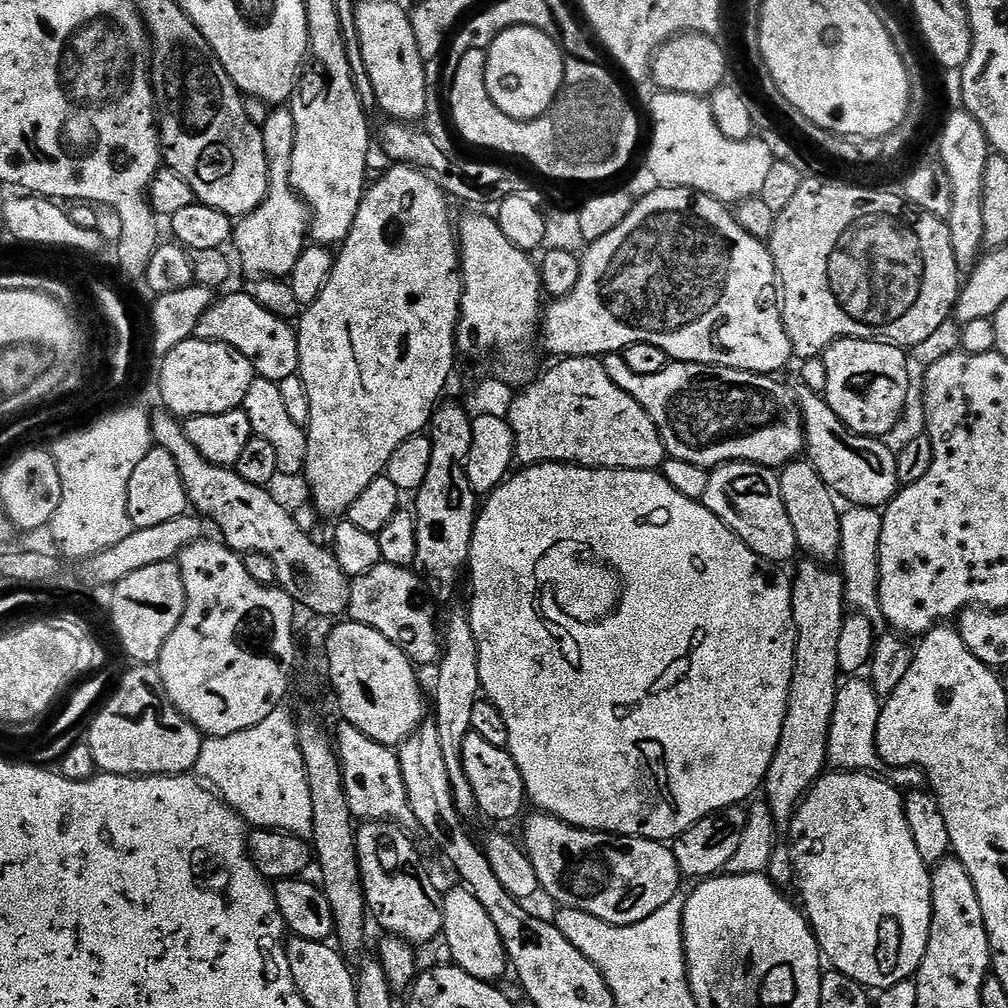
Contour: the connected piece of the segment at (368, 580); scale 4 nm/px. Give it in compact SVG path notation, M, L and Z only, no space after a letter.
M381 562L365 576L355 577L348 590L347 619L354 624L365 624L378 634L390 638L408 655L413 665L435 665L442 655L442 632L432 625L428 604L420 593L422 580L412 568L399 568Z

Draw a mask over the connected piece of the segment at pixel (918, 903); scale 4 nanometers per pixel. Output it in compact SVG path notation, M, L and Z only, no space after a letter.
M835 771L821 775L820 779L808 789L808 795L801 800L799 808L796 809L790 821L790 829L792 828L790 851L794 861L794 872L798 877L798 884L800 880L800 892L804 895L803 911L808 917L812 932L820 944L820 951L826 957L827 963L829 960L832 963L829 965L835 971L854 978L869 990L883 990L903 980L913 979L926 954L932 921L932 873L929 865L922 862L922 854L918 854L918 846L914 846L914 834L910 834L910 822L906 822L904 796L901 789L876 774Z

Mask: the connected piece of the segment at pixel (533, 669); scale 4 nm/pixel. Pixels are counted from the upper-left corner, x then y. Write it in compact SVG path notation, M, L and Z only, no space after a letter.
M529 464L521 467L519 471L509 475L504 483L487 493L485 500L488 501L485 504L483 501L479 509L476 525L472 531L472 555L470 557L472 608L469 607L467 613L474 630L474 638L478 642L480 687L486 699L494 706L498 706L498 711L502 713L502 718L506 722L508 731L506 747L522 774L527 799L531 803L533 800L539 811L547 812L549 816L557 816L559 820L573 824L576 828L585 828L591 832L613 832L615 836L641 836L647 840L661 842L675 841L676 837L702 818L706 818L711 812L743 805L745 803L743 800L755 788L757 791L764 783L764 775L768 773L768 767L774 758L778 742L782 738L782 726L788 713L788 695L796 665L796 619L792 613L792 580L789 577L779 576L776 573L779 571L771 563L762 563L756 552L750 550L750 546L746 546L742 538L735 536L710 509L704 507L699 500L691 500L678 494L678 490L674 490L674 486L670 486L670 482L666 482L666 478L659 471L582 468L575 464Z

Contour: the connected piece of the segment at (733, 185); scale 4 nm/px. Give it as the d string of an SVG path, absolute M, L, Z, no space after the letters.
M663 90L655 91L654 94L650 100L654 132L648 150L648 170L659 185L692 188L729 206L760 194L775 160L768 145L760 136L751 136L743 141L726 138L714 122L712 105L705 97Z

